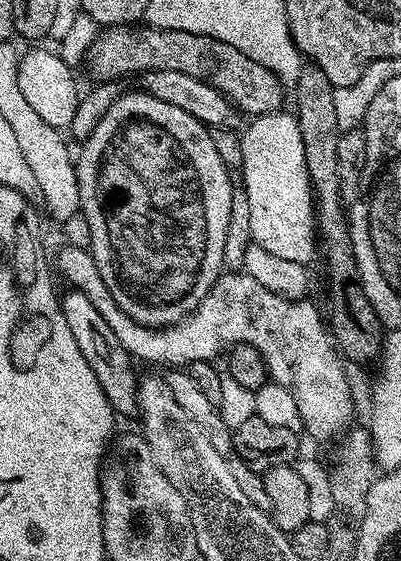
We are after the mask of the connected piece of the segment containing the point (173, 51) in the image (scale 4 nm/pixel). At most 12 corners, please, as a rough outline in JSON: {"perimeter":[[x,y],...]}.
{"perimeter":[[103,28],[84,65],[99,82],[184,71],[239,110],[274,115],[283,83],[208,35]]}

